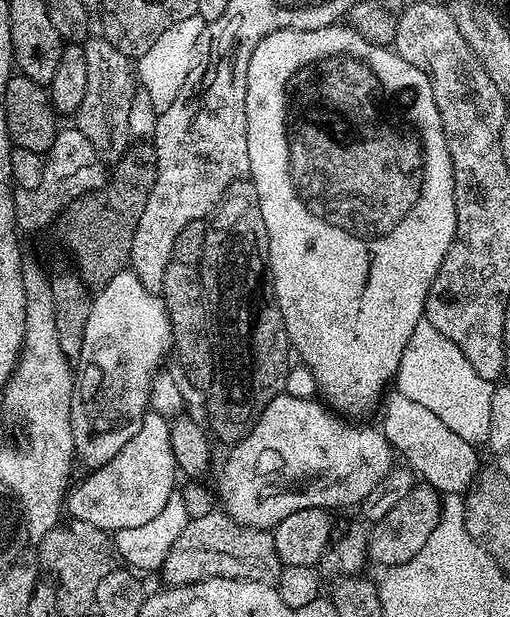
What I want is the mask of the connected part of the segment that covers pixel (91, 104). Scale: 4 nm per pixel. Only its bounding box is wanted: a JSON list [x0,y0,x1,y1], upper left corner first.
[75,36,138,164]

